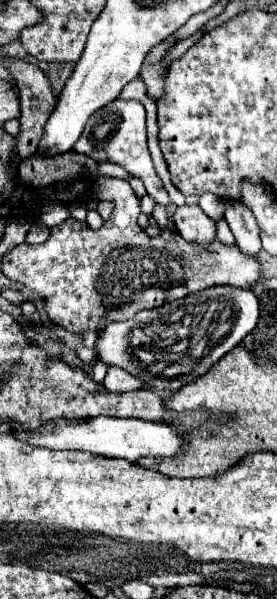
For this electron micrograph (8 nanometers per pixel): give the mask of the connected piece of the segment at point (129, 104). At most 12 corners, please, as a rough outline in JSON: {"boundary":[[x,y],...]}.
{"boundary":[[115,99],[89,117],[73,151],[121,165],[171,205],[151,163],[145,107]]}

